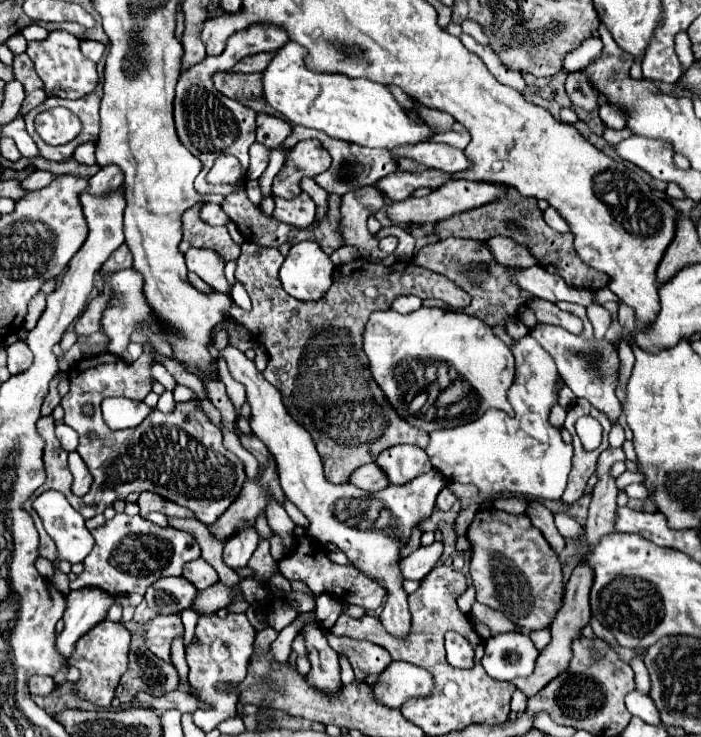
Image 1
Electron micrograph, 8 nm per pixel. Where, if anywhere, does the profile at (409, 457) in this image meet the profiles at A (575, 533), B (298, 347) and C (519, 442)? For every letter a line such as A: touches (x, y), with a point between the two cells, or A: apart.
A: apart
B: touches (397, 445)
C: touches (428, 458)

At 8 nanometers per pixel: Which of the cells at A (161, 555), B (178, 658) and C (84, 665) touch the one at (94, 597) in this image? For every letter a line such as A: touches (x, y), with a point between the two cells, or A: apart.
A: touches (94, 587)
B: apart
C: touches (83, 635)

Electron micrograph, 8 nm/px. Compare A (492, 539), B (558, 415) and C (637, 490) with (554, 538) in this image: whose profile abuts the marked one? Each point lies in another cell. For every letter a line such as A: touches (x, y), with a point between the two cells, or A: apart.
A: touches (541, 534)
B: apart
C: apart

